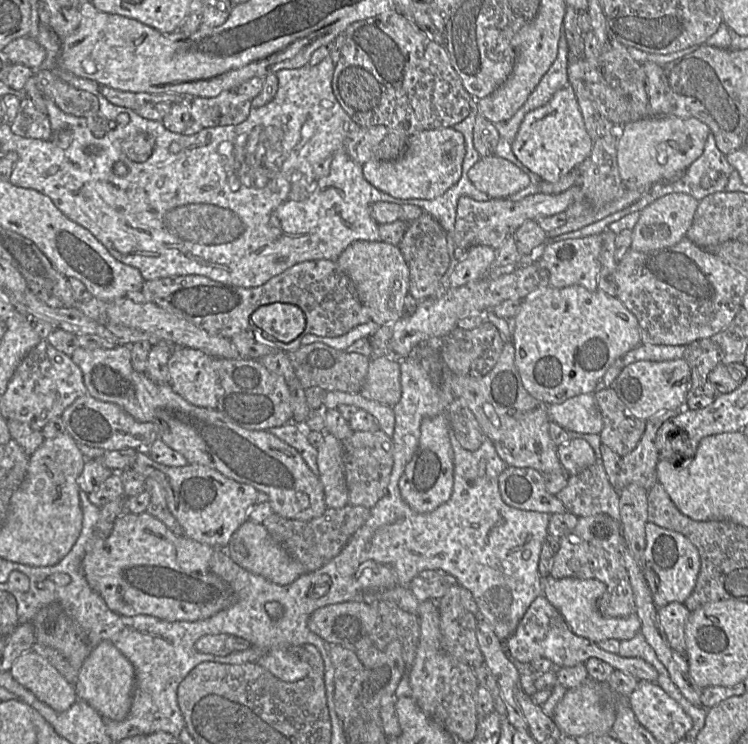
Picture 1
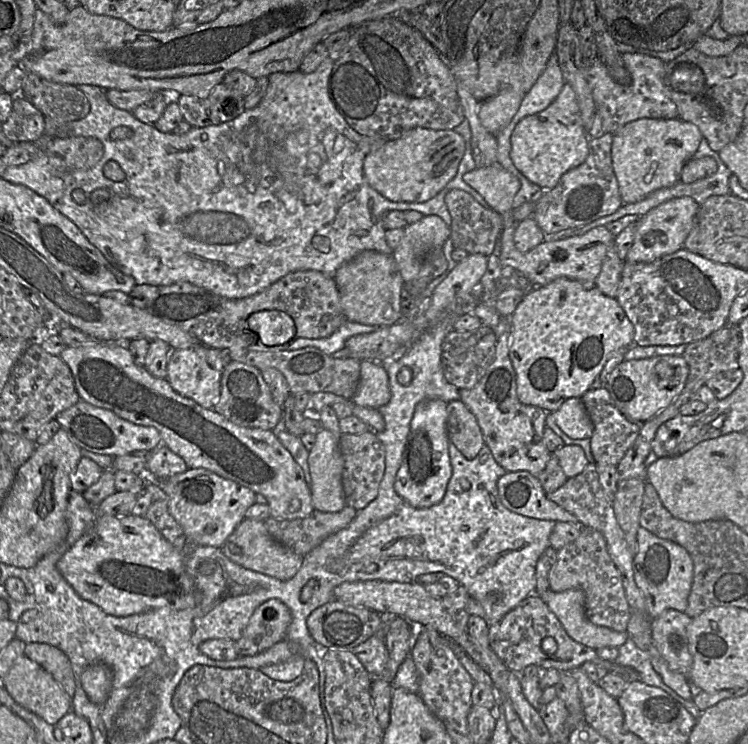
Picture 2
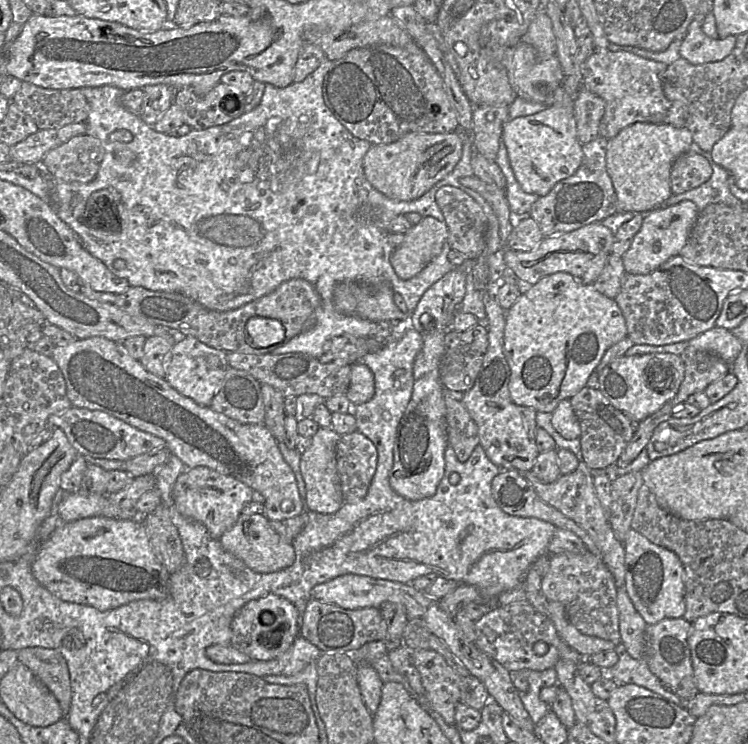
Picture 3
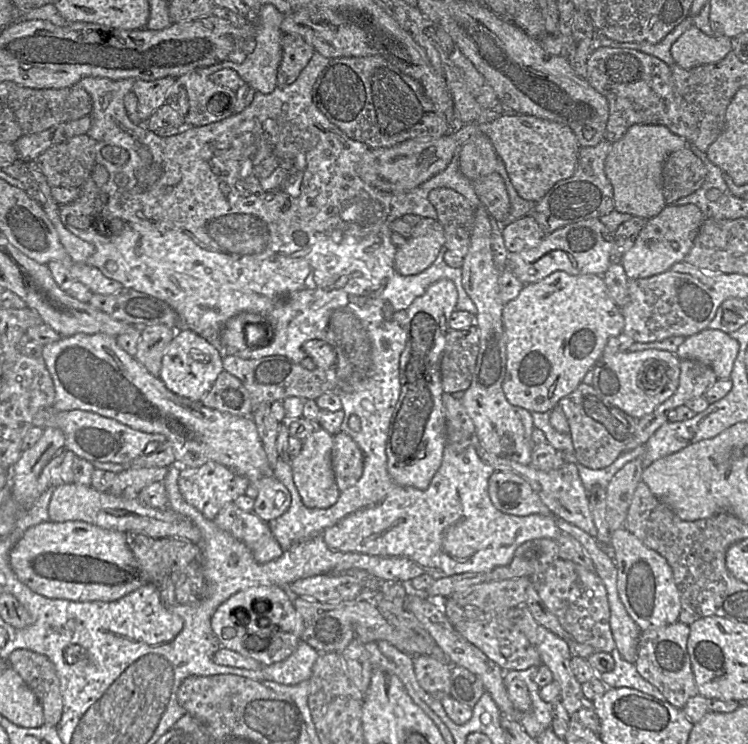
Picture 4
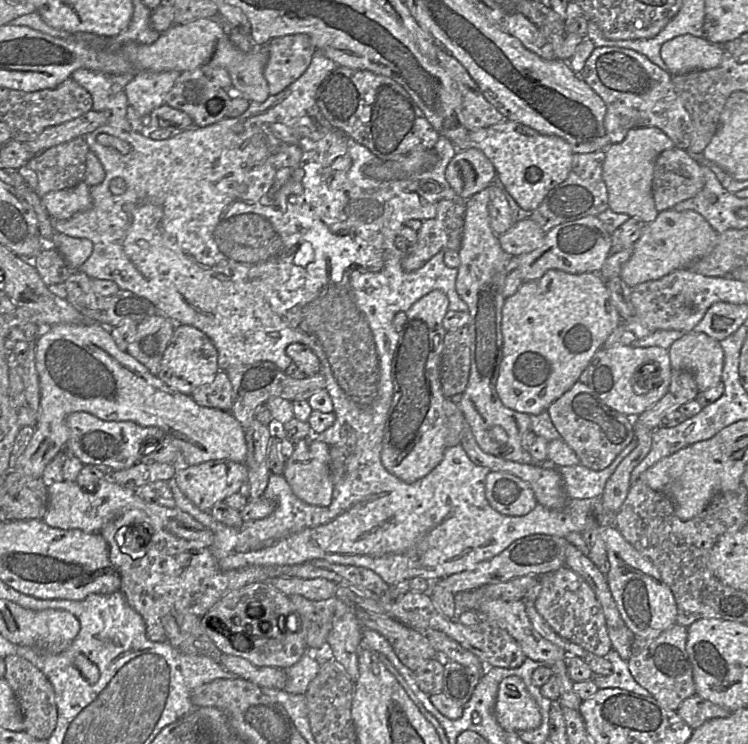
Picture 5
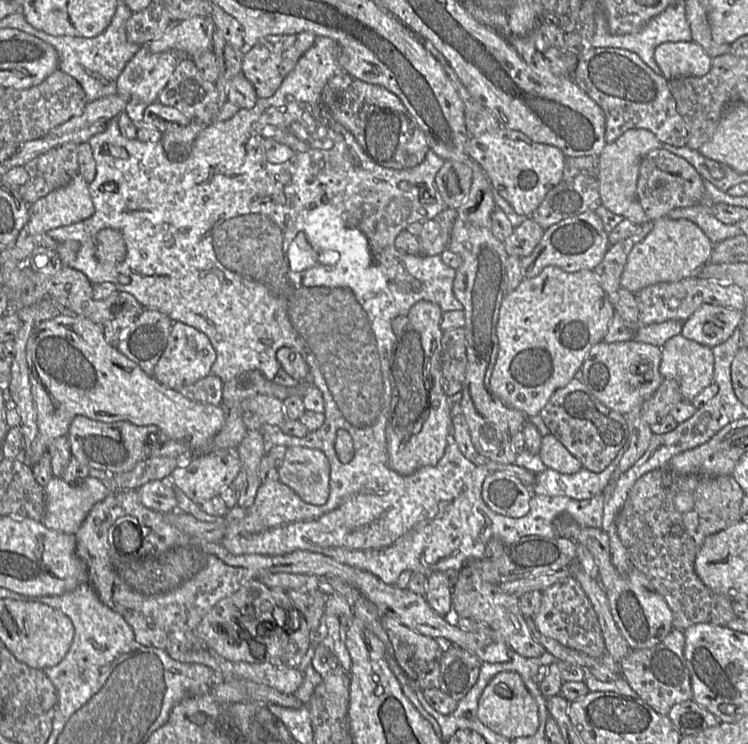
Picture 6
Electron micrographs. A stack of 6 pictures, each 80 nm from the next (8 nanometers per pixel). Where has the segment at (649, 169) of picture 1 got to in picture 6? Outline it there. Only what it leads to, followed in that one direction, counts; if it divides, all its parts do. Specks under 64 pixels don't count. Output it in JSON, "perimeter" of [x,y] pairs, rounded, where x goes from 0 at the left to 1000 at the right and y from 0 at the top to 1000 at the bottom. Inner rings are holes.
{"perimeter":[[[864,173],[840,175],[821,191],[811,192],[799,211],[803,276],[818,286],[830,289],[852,301],[869,297],[852,267],[850,250],[858,214],[870,202],[882,200],[885,195],[886,192],[876,180]]]}

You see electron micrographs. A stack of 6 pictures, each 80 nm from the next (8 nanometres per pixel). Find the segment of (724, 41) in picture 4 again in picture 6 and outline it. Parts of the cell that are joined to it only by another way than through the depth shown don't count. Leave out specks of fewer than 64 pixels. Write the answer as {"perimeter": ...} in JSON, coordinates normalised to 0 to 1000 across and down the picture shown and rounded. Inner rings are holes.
{"perimeter":[[[928,55],[889,56],[877,63],[876,82],[893,109],[940,102],[951,93],[952,78]]]}

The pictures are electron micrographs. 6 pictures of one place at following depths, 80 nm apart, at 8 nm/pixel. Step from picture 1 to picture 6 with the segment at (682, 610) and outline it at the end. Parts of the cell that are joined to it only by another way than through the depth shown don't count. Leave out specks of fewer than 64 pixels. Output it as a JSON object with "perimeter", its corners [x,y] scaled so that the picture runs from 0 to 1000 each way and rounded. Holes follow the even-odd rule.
{"perimeter":[[[900,844],[878,867],[865,872],[842,874],[829,891],[829,906],[852,935],[882,961],[893,961],[902,948],[926,937],[922,906],[914,882],[914,848]]]}

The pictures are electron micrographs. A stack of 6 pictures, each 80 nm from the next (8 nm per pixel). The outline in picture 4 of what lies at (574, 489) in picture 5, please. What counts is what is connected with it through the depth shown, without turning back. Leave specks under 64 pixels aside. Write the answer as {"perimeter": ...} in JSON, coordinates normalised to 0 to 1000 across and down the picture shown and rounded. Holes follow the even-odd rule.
{"perimeter":[[[853,599],[844,606],[834,606],[816,626],[798,632],[787,630],[773,621],[773,636],[782,657],[789,661],[795,652],[811,656],[821,638],[837,622],[852,614],[860,614],[861,609],[862,599]]]}

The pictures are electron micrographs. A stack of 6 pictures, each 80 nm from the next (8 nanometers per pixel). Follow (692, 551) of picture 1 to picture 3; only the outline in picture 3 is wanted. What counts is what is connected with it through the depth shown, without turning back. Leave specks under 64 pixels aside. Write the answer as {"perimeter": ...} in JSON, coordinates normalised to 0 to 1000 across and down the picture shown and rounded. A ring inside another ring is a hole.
{"perimeter":[[[842,711],[833,730],[836,735],[836,788],[849,819],[865,840],[889,831],[910,831],[916,825],[914,762],[898,741],[869,728],[852,714]]]}

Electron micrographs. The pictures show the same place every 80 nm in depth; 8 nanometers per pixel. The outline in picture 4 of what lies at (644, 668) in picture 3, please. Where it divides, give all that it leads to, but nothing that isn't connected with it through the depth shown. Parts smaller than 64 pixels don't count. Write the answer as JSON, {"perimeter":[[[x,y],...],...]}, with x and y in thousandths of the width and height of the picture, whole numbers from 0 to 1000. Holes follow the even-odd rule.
{"perimeter":[[[821,872],[817,880],[822,888],[821,899],[811,905],[799,906],[802,914],[813,925],[845,925],[886,941],[880,926],[864,915],[852,902],[849,892],[838,890],[828,874]]]}

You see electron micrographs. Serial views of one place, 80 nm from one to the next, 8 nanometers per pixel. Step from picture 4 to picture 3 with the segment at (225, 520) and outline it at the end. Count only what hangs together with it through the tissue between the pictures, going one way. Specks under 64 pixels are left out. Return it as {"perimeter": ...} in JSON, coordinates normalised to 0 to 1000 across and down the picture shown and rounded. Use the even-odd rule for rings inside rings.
{"perimeter":[[[322,691],[316,703],[294,723],[301,741],[324,753],[345,770],[365,770],[389,761],[396,745],[389,730],[382,728],[361,706],[352,691]]]}

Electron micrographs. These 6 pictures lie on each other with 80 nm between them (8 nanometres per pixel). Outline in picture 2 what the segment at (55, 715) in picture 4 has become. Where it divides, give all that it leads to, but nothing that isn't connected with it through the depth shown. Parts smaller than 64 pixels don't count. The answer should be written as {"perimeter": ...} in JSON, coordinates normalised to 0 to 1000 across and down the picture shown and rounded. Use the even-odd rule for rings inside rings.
{"perimeter":[[[45,863],[35,867],[31,879],[66,903],[98,938],[102,925],[100,910],[95,890],[86,876],[76,870]]]}

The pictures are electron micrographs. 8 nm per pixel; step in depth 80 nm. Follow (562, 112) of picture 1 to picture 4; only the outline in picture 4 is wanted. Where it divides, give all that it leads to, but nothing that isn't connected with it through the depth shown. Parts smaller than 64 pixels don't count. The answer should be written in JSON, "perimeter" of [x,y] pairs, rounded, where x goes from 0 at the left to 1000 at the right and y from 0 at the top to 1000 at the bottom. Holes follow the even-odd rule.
{"perimeter":[[[674,152],[644,167],[620,167],[600,181],[615,198],[638,180],[650,181],[674,219],[694,263],[719,272],[746,245],[762,239],[770,226],[775,196],[763,172],[711,155]]]}

